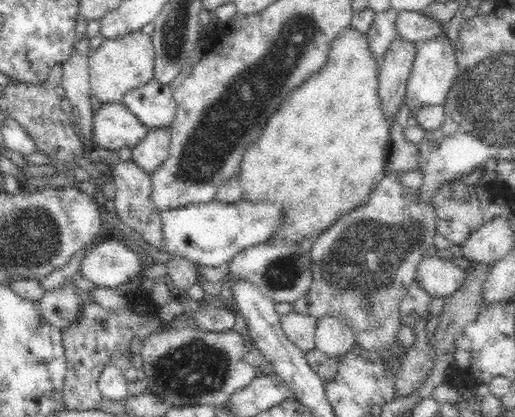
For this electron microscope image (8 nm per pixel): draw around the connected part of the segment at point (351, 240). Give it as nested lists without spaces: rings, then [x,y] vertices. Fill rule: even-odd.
[[[397,173],[383,175],[375,183],[367,202],[339,218],[339,221],[314,240],[309,251],[309,290],[292,302],[292,310],[314,316],[316,319],[323,316],[343,319],[353,331],[358,349],[369,354],[374,360],[385,358],[385,352],[389,352],[398,342],[397,331],[403,325],[399,310],[401,299],[415,279],[416,268],[423,260],[423,252],[434,244],[434,236],[437,233],[437,217],[431,202],[415,203],[413,198],[413,191],[399,183]]]

